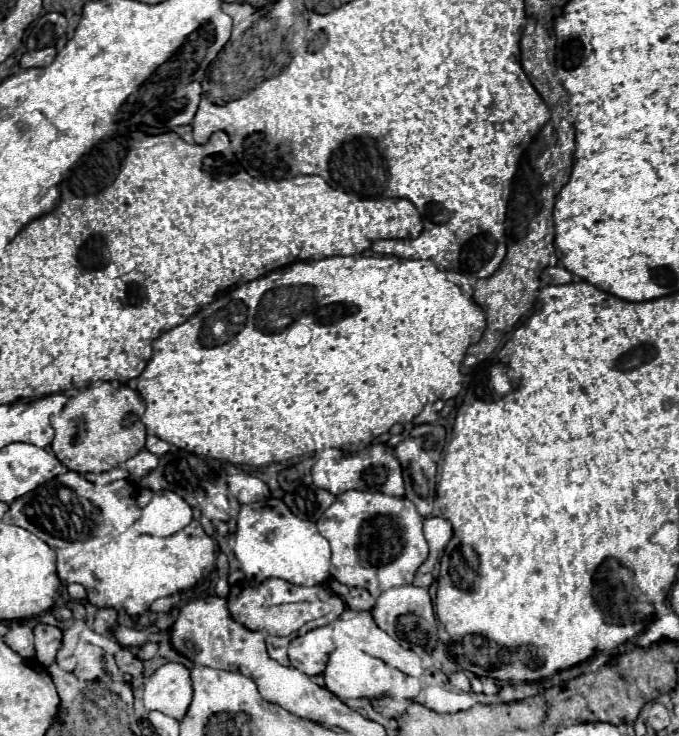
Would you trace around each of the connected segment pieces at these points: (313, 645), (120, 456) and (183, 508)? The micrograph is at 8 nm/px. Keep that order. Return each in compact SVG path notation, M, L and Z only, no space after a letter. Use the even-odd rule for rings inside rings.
M313 628L303 636L293 638L293 642L289 644L289 662L305 676L315 676L325 670L325 664L333 650L333 628Z
M95 382L71 394L63 410L51 416L51 428L55 432L51 440L51 450L57 460L73 472L107 472L115 466L121 466L145 448L147 434L141 422L143 412L143 400L125 384Z
M163 490L155 492L145 508L141 508L141 516L135 522L135 530L139 534L151 536L169 536L181 530L191 522L193 510L191 506L177 496L175 492Z

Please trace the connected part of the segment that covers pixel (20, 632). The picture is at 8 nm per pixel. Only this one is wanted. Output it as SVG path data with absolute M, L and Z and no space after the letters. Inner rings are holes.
M13 624L9 632L3 636L3 640L17 650L23 658L33 658L35 644L33 644L33 628L27 624Z

